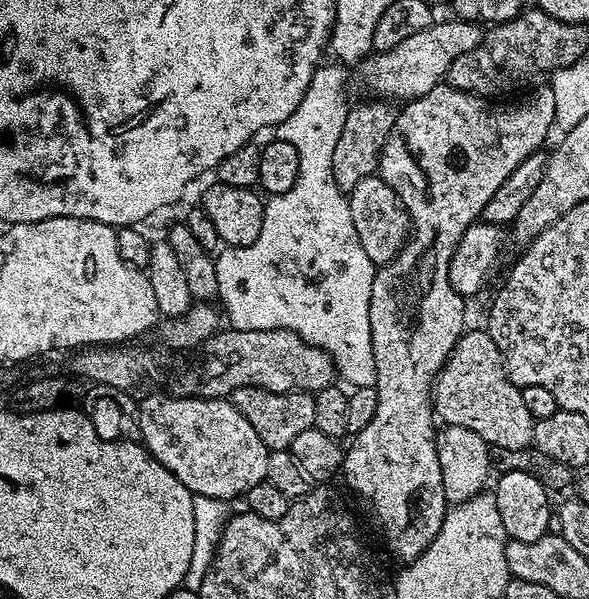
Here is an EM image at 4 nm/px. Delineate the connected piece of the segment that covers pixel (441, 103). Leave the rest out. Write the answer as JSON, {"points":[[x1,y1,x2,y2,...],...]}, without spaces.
{"points":[[448,83,439,84,431,91,427,91,427,95,417,97,414,101,408,102,398,112,395,119,395,127,391,127,391,135,387,135,387,143,381,152,379,175,397,192,399,199,405,204,405,209,409,213,411,222,411,232,405,246,373,274,369,319,371,325,371,346,374,351,375,361,375,388,377,390,375,416,371,418,371,423,367,423,367,427,363,427,363,431,359,431,352,438,353,446,348,446,345,449,343,478,345,477,346,483,373,508,373,513,377,516,377,521,381,524,382,531,385,532,385,541,389,544,390,551,395,556,402,557,402,562,405,563,415,560,420,553,427,551,431,539,435,539,435,535,439,535,439,527,443,523,447,512,443,474,440,470,439,456,436,455,438,430,435,426,433,427,433,421,435,422,433,383,441,374,441,369,447,363,447,359,452,355,453,348,457,345,457,340,461,338,461,334,466,332,467,329,467,324,465,325,465,305,467,305,467,301,466,298,457,294,455,287,451,287,449,282,449,264,455,255,459,239,463,239,463,231,467,231,467,227,474,225,478,218,481,217,483,207,487,207,487,199,491,199,491,195,495,195,495,190,501,186,503,179,507,179,507,175,511,175,511,171,515,171,515,167,519,167,519,163,523,163,523,159,527,159,532,153,536,153,542,148,541,144,548,139,549,132,555,129,555,98,549,83,543,83,525,101,517,101,514,105,496,104,499,104,496,100,478,97,475,93,464,93,458,89,452,89]]}

